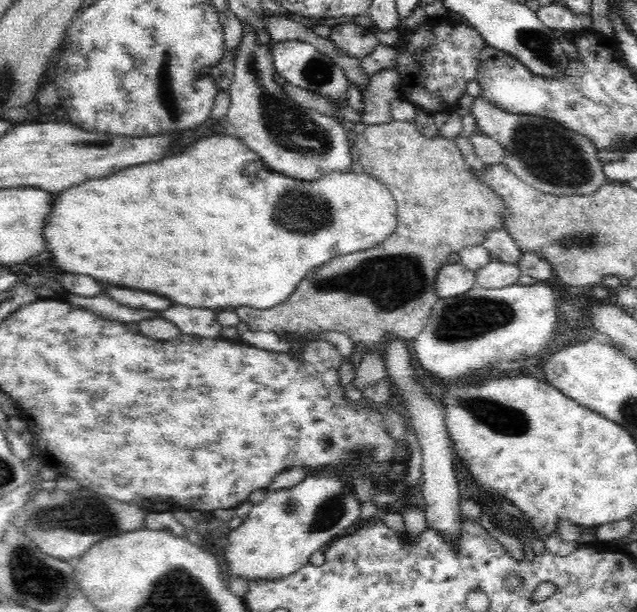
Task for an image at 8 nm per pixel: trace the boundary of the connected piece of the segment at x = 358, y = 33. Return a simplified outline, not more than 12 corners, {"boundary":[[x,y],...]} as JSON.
{"boundary":[[339,24],[329,39],[353,58],[380,46],[372,29]]}

